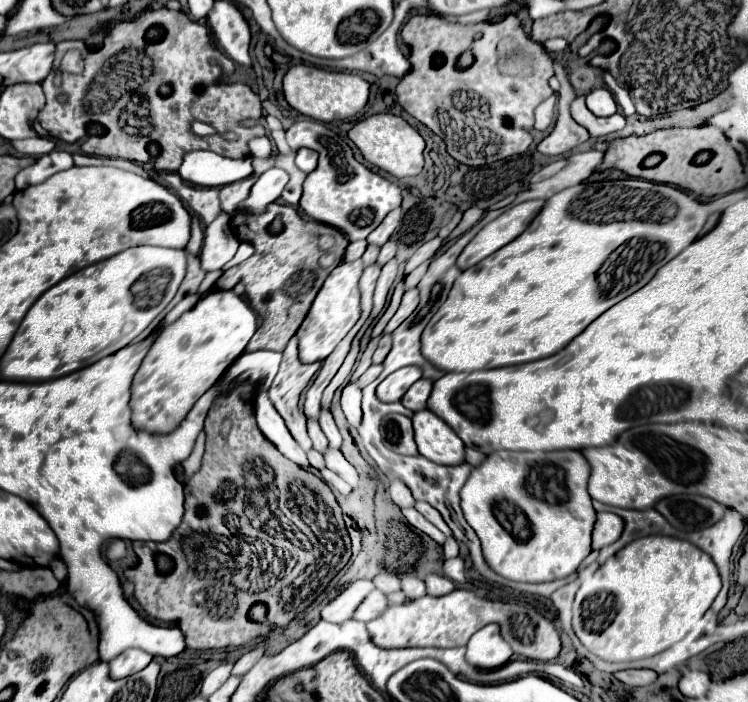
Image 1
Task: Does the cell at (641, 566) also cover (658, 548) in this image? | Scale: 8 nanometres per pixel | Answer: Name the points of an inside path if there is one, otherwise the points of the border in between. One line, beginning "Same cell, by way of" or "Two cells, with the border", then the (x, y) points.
Same cell, by way of (637, 563)

